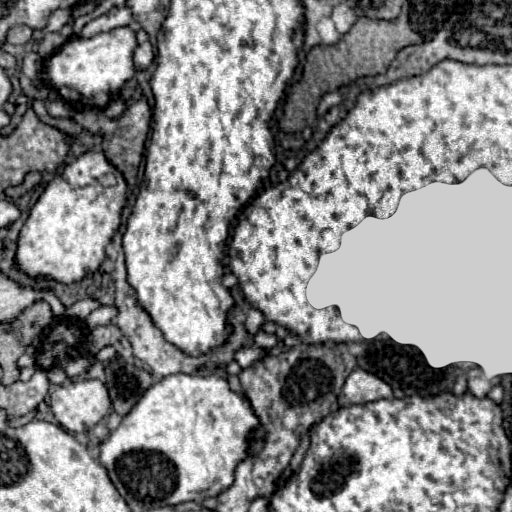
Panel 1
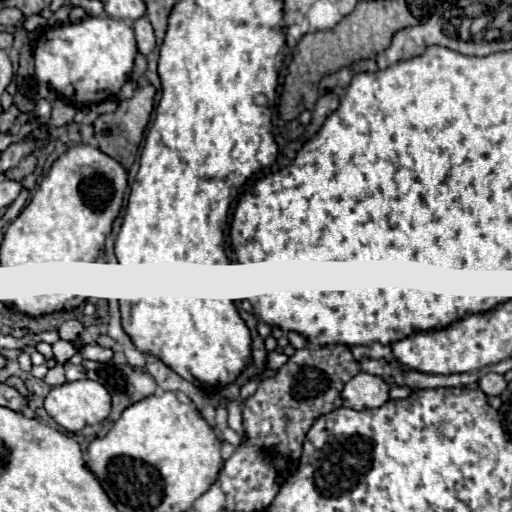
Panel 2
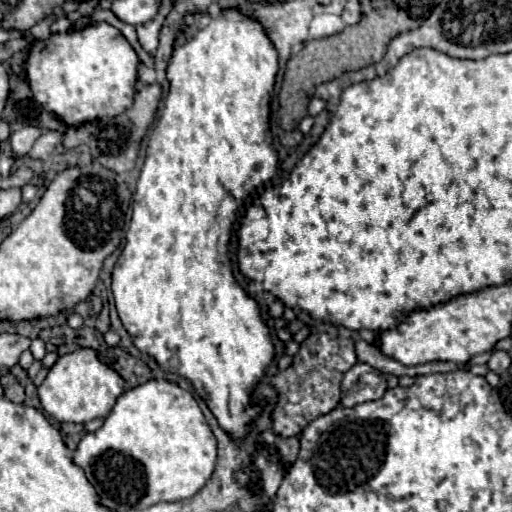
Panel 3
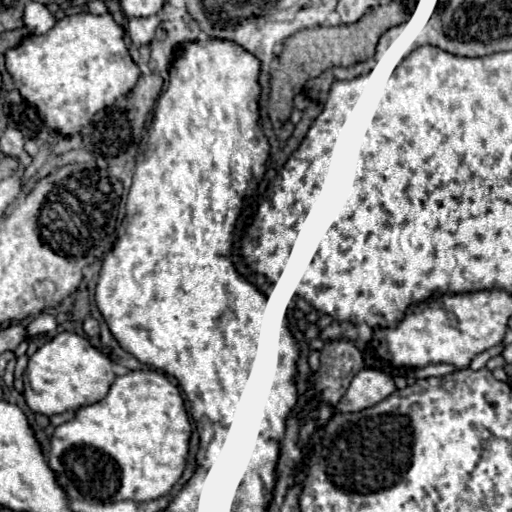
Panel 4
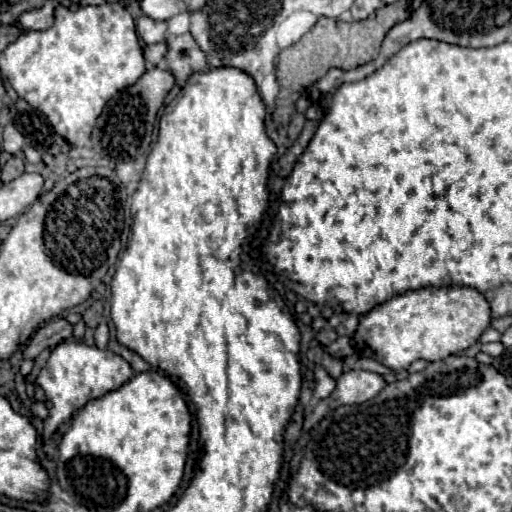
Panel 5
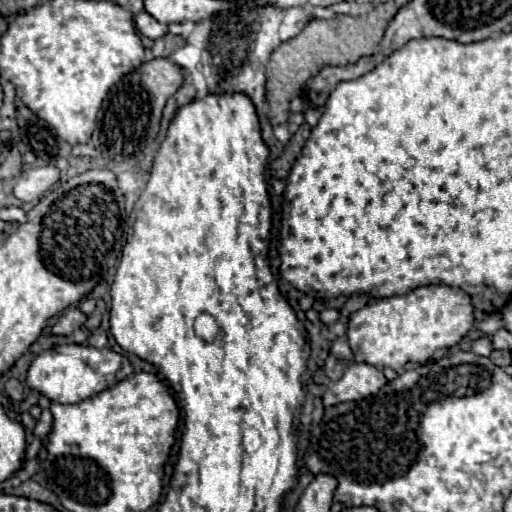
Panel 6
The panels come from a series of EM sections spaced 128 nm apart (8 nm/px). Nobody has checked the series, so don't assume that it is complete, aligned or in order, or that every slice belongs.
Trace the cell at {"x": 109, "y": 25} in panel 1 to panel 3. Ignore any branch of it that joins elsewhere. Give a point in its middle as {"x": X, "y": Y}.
{"x": 134, "y": 9}

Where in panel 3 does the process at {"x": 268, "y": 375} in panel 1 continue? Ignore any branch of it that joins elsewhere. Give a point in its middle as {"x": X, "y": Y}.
{"x": 311, "y": 387}

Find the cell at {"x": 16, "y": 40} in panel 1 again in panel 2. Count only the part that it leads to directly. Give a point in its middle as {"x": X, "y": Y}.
{"x": 10, "y": 16}

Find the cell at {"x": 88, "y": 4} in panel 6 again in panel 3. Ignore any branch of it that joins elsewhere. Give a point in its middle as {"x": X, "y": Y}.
{"x": 91, "y": 75}

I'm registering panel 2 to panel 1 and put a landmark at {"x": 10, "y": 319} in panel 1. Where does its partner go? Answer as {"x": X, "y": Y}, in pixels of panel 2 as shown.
{"x": 10, "y": 332}

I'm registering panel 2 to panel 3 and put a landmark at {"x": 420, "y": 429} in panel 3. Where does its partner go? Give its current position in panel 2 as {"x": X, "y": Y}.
{"x": 420, "y": 438}

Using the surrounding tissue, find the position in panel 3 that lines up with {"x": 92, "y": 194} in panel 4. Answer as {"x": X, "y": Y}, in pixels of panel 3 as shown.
{"x": 101, "y": 198}

